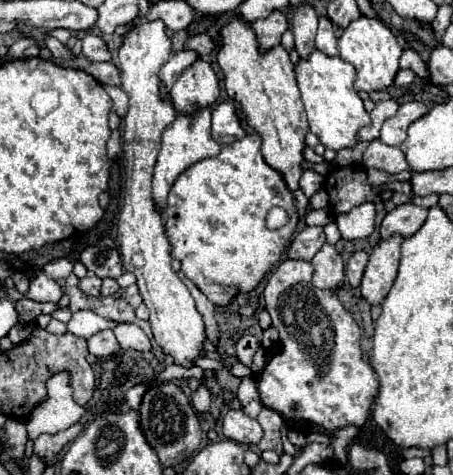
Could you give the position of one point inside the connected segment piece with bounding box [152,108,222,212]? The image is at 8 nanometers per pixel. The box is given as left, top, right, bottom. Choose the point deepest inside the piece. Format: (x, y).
(187, 140)

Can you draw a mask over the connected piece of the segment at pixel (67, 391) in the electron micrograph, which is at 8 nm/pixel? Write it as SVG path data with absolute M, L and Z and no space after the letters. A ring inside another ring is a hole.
M66 370L54 372L46 382L48 396L30 412L26 420L28 436L36 440L40 434L58 434L62 430L62 416L64 416L64 430L76 424L84 412L72 400L72 376Z

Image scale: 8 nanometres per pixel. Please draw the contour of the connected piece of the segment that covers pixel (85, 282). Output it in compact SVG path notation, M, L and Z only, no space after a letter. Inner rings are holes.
M90 274L90 276L80 280L80 290L84 294L88 294L88 296L98 296L100 294L100 286L102 286L102 280L98 276L94 276L94 274Z

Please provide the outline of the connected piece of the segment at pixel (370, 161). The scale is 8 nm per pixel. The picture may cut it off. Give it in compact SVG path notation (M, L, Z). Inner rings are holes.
M380 140L370 142L370 146L364 150L362 162L366 168L386 170L388 174L398 174L402 170L410 170L404 152L398 146L386 146Z

